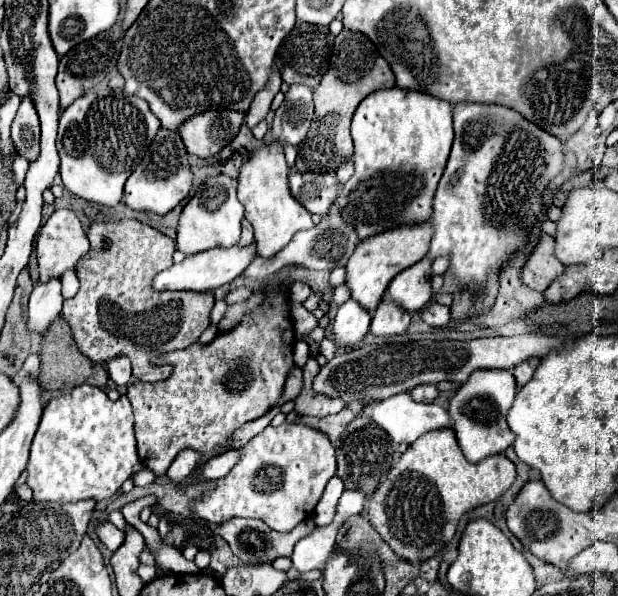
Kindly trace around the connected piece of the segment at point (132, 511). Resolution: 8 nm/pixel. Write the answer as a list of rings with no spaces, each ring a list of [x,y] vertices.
[[[144,496],[144,498],[140,498],[140,500],[132,502],[132,504],[126,504],[126,506],[122,508],[122,514],[124,514],[124,518],[126,518],[136,530],[140,530],[142,522],[140,522],[138,514],[140,514],[142,508],[146,508],[146,506],[154,506],[154,502],[156,502],[156,496]]]

